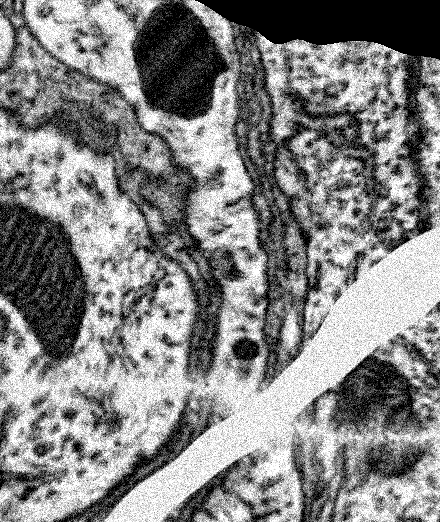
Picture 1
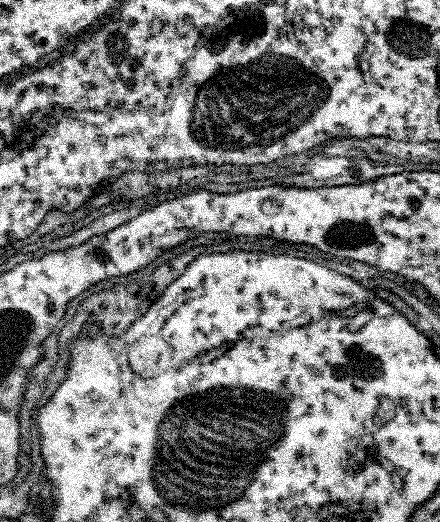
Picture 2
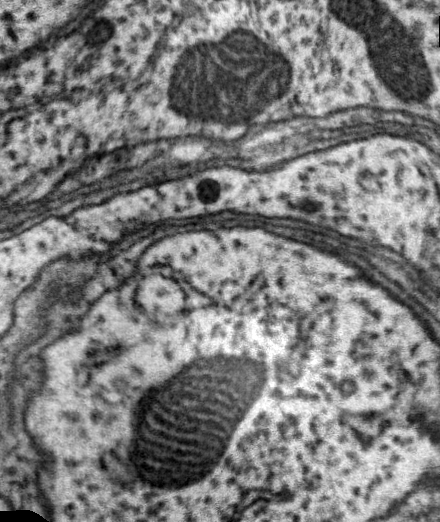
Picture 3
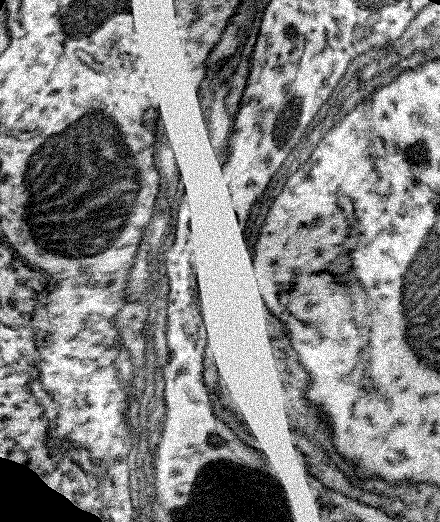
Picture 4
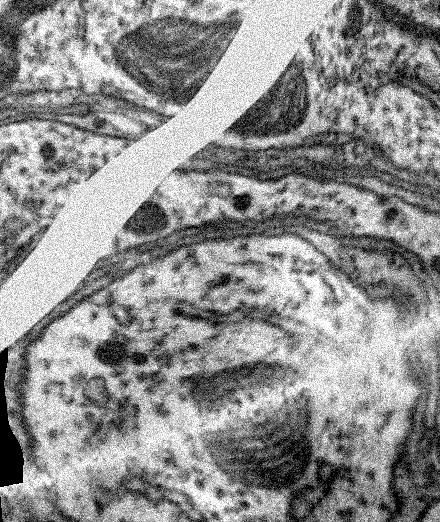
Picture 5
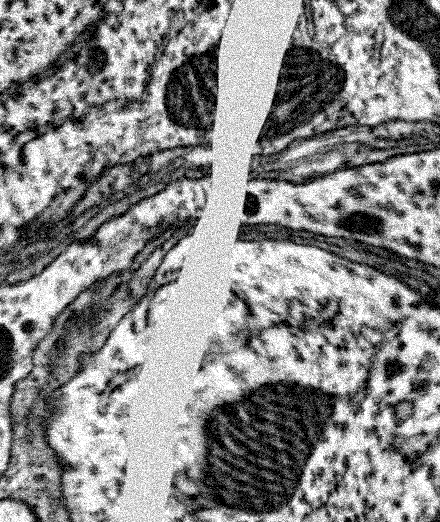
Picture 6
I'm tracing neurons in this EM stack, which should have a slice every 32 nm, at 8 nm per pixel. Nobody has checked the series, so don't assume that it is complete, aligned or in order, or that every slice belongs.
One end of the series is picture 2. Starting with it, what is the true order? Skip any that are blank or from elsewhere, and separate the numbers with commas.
2, 5, 4, 6, 3, 1

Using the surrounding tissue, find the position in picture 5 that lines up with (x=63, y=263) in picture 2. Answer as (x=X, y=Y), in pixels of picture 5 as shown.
(x=427, y=219)

